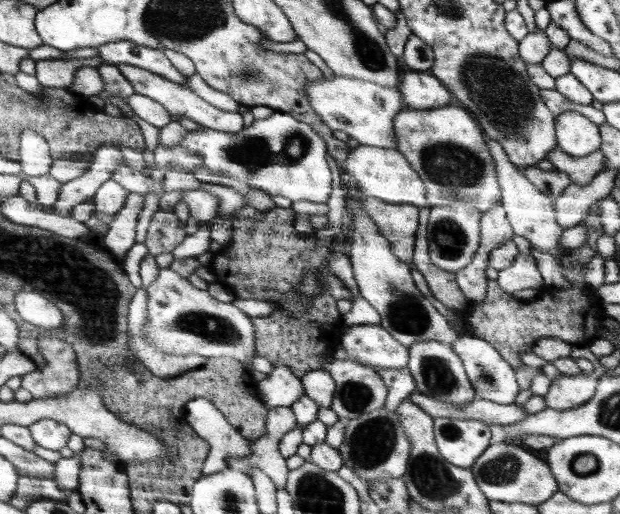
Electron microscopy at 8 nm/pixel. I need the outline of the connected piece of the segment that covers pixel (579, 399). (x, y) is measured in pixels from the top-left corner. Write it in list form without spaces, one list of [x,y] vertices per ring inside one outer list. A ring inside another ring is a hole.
[[[561,374],[559,379],[551,381],[548,393],[543,396],[544,403],[548,409],[576,409],[592,400],[598,383],[598,377],[592,374]]]

